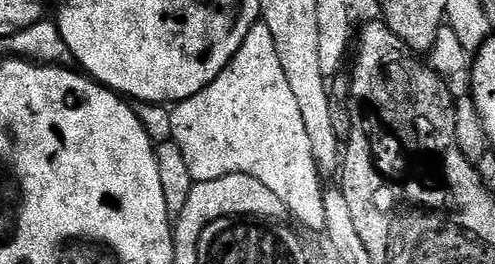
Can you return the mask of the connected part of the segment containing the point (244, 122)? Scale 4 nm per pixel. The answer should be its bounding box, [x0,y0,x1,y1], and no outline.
[171,22,326,233]

